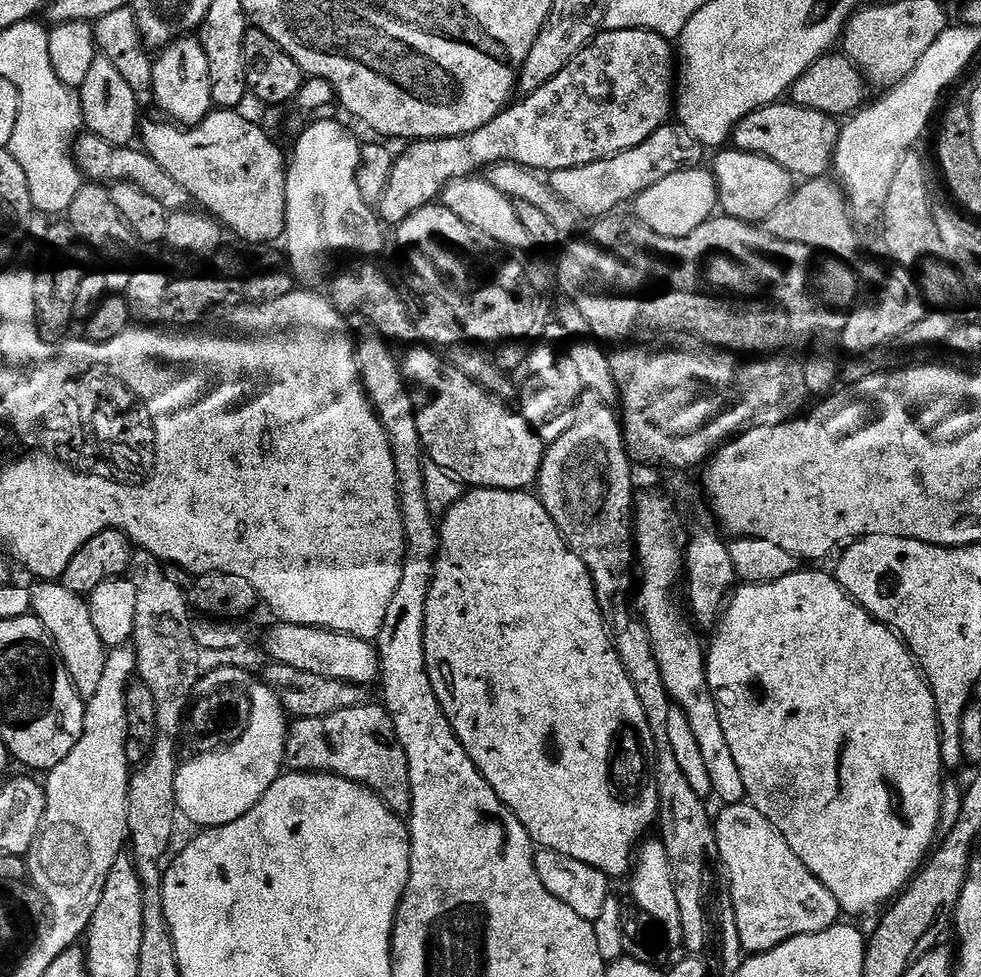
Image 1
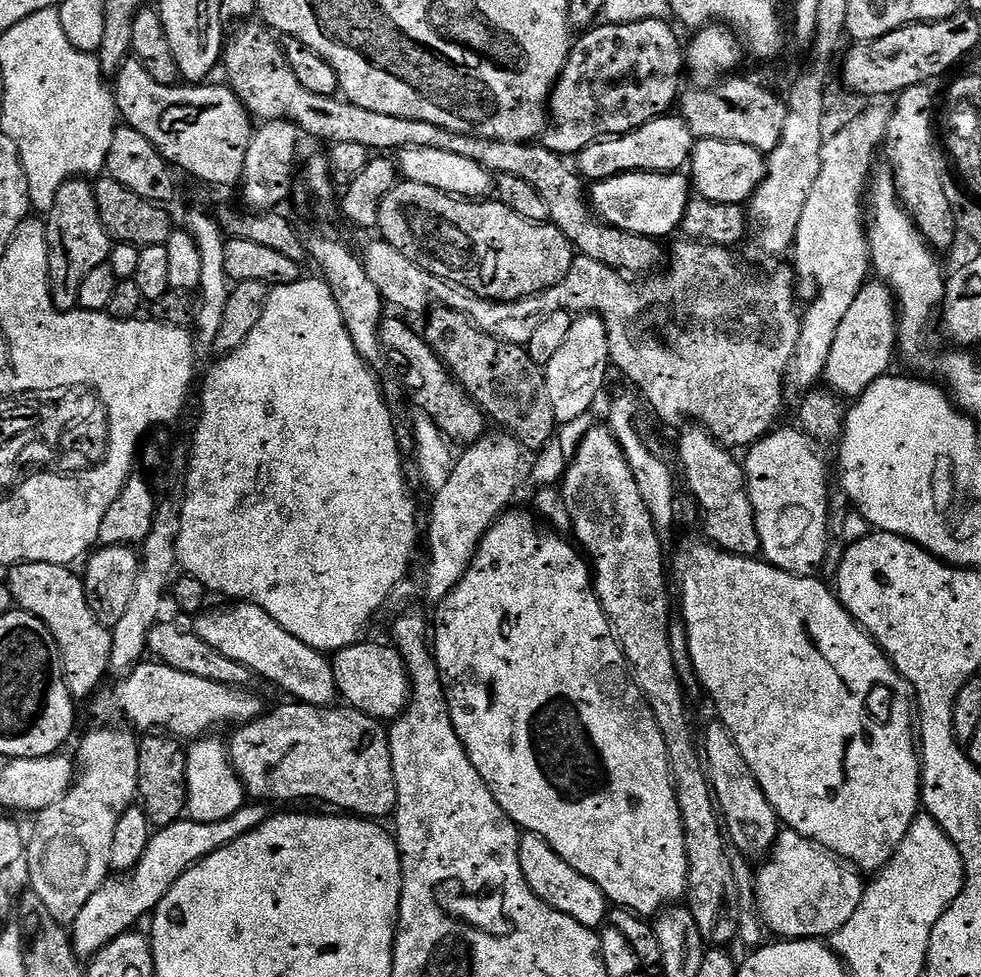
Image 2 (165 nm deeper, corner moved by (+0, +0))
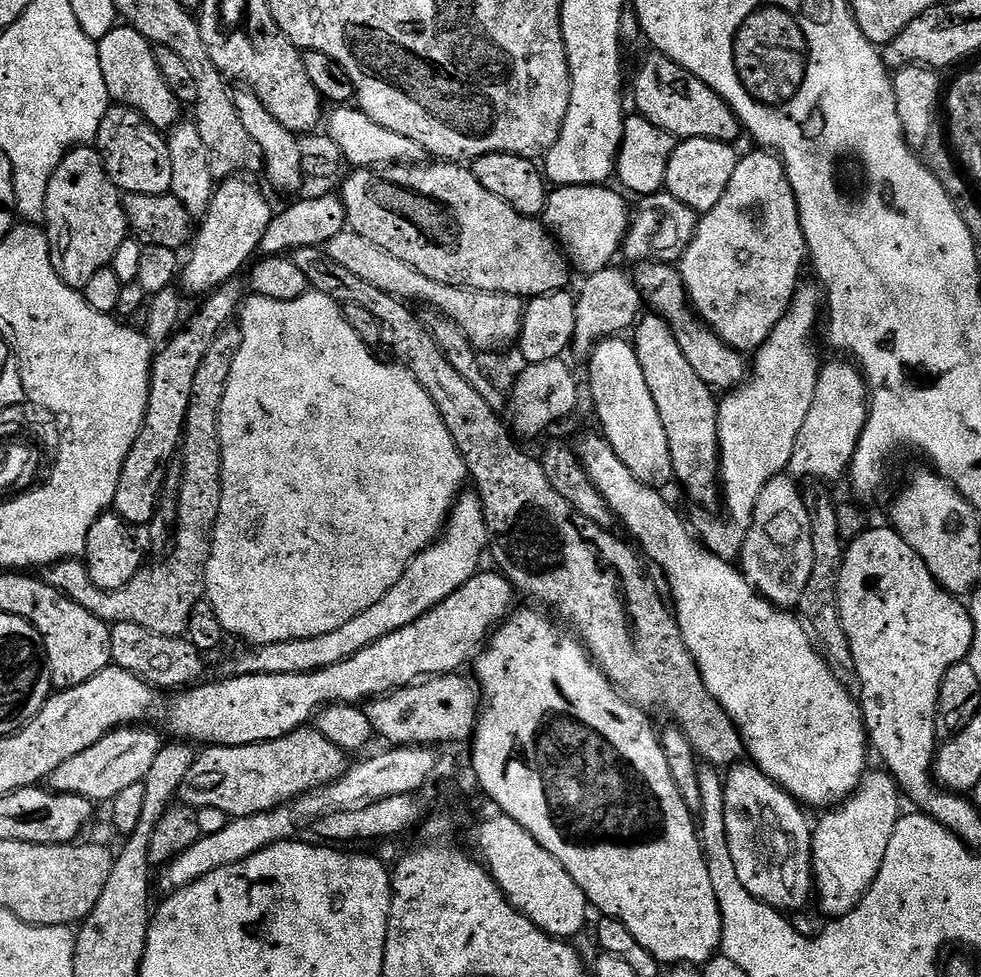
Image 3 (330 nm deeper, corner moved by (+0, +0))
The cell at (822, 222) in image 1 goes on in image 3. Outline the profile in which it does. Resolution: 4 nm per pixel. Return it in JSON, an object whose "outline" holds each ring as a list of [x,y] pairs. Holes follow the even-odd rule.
{"outline":[[[659,192],[643,197],[630,218],[628,233],[623,243],[622,252],[633,263],[679,263],[685,250],[693,241],[699,224],[699,213],[686,206],[680,199],[667,192]]]}

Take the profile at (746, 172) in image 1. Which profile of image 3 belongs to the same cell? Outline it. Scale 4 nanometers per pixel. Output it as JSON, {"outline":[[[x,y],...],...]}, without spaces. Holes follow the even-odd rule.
{"outline":[[[681,139],[668,163],[664,179],[666,192],[699,214],[709,212],[711,208],[718,206],[718,202],[730,186],[730,180],[734,178],[738,152],[732,148],[735,147],[723,140]]]}

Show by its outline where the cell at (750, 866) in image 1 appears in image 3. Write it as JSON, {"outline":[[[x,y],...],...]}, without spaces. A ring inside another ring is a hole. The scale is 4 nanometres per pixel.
{"outline":[[[881,770],[869,771],[861,780],[859,788],[843,804],[825,811],[820,821],[815,821],[812,834],[812,874],[814,892],[820,896],[820,908],[825,917],[835,918],[853,912],[862,902],[862,898],[870,890],[874,878],[878,878],[878,870],[882,870],[882,862],[886,858],[886,849],[890,846],[890,834],[894,834],[894,826],[898,826],[902,815],[900,809],[902,793],[891,772]]]}

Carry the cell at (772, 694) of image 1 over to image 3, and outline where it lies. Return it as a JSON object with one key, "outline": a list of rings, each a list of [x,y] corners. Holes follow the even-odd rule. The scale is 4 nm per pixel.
{"outline":[[[595,435],[586,437],[578,444],[580,461],[594,486],[598,486],[602,498],[606,498],[616,513],[617,521],[628,527],[633,541],[640,540],[642,552],[644,547],[643,555],[649,561],[652,559],[668,575],[671,603],[682,638],[702,674],[702,682],[706,682],[706,690],[710,690],[710,694],[736,723],[751,763],[809,809],[828,810],[843,804],[859,788],[870,768],[870,739],[857,697],[853,693],[851,696],[847,686],[836,677],[837,669],[824,659],[805,621],[795,611],[770,603],[756,591],[735,563],[705,548],[694,532],[692,537],[683,518],[663,496],[665,493],[634,478],[603,435]]]}

